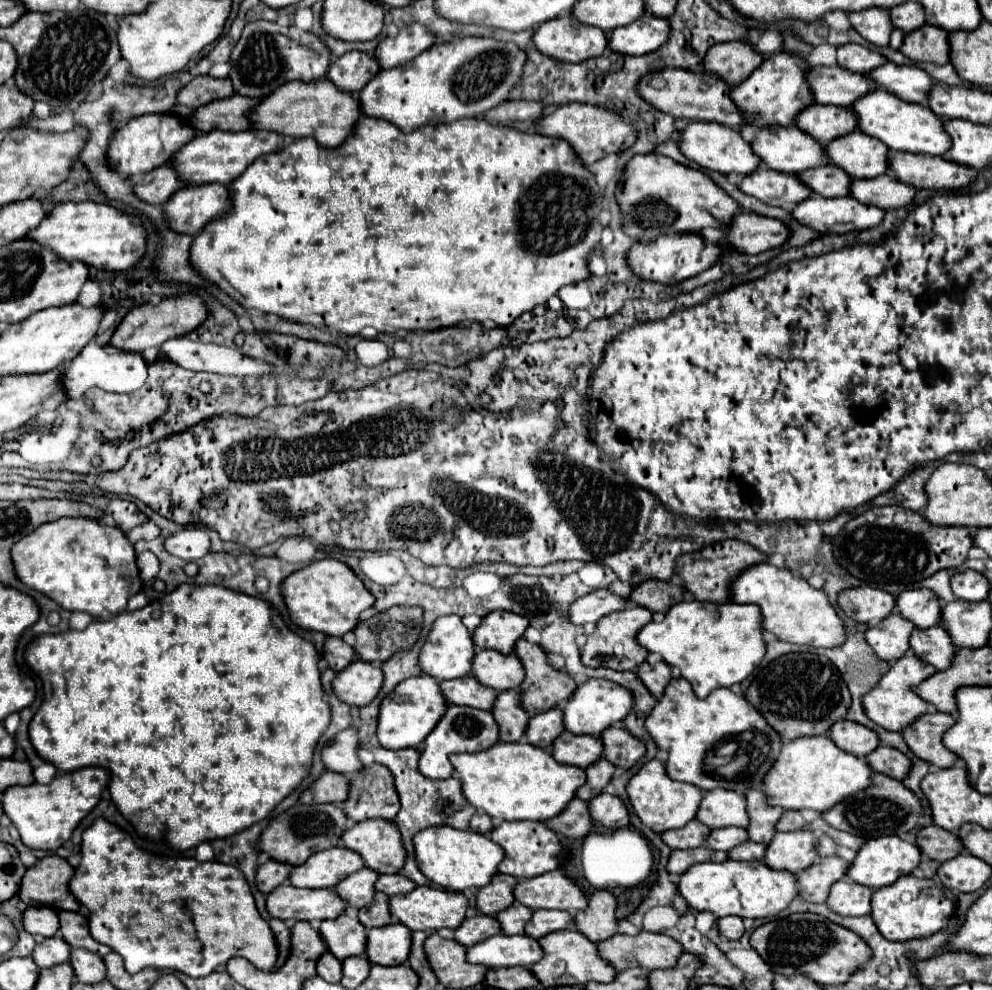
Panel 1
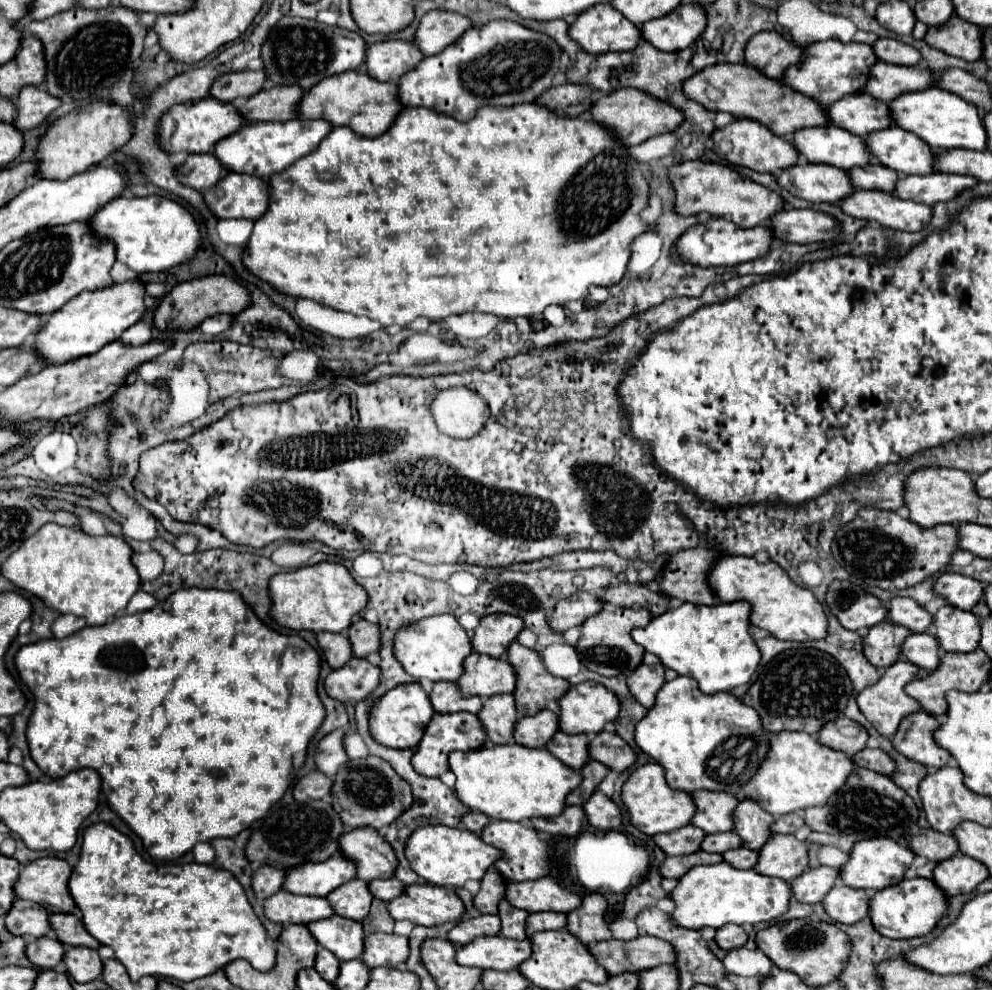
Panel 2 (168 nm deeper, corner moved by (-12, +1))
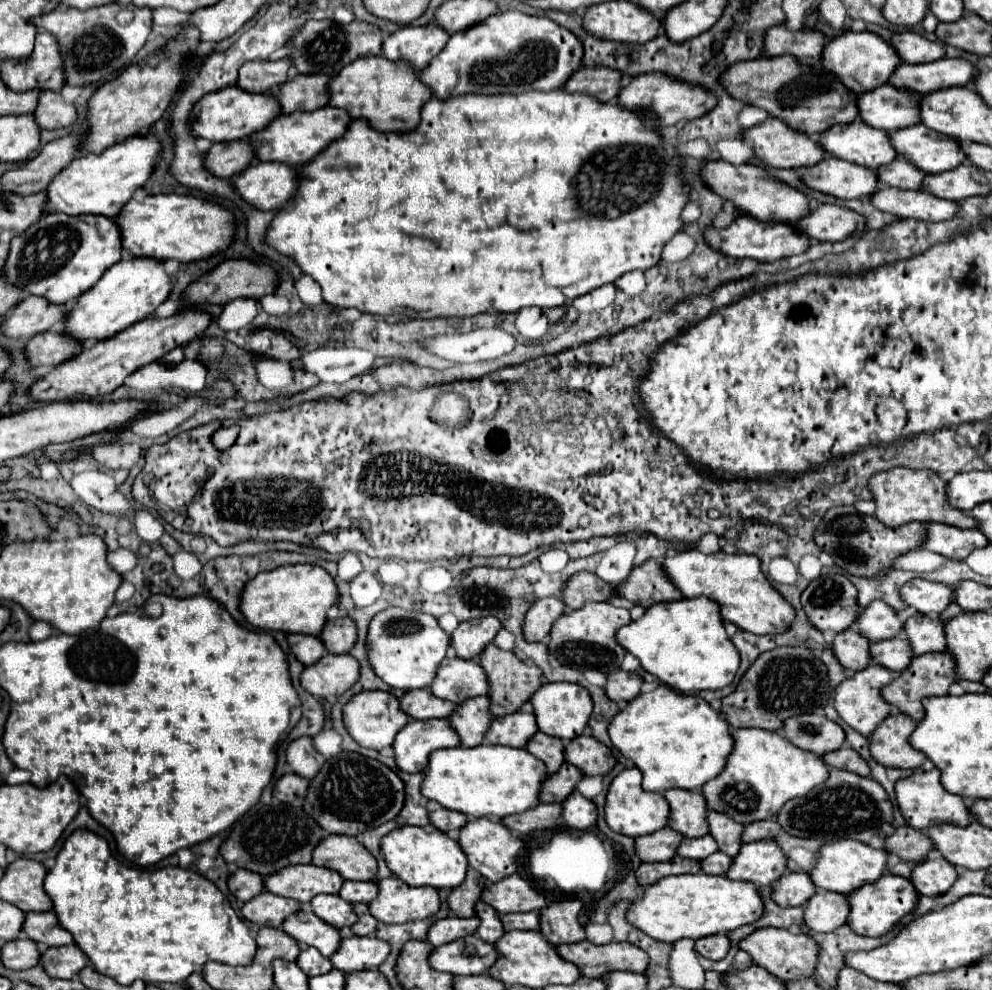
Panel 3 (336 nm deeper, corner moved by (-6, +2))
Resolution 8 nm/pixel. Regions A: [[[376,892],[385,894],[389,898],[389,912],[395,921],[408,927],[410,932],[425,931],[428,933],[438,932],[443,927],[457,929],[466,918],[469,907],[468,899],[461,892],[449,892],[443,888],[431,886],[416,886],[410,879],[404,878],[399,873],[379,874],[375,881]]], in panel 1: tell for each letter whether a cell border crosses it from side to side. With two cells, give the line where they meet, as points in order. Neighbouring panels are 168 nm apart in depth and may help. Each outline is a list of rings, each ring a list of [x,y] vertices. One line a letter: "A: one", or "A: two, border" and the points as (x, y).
A: two, border (415, 885), (408, 892), (395, 894), (390, 897)

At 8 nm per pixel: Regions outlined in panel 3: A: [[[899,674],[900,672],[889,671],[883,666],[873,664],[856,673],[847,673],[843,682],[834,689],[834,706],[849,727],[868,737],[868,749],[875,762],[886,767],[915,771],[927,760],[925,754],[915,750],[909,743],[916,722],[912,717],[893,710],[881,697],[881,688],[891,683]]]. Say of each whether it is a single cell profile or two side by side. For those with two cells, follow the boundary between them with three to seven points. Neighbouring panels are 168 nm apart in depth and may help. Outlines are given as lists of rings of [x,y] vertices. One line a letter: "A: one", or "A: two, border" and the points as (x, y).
A: two, border (894, 710), (868, 735), (868, 738)

